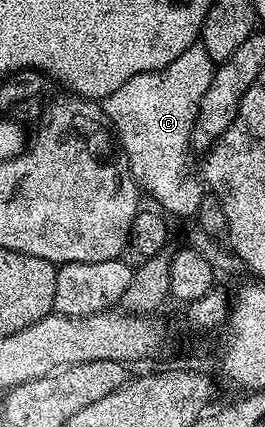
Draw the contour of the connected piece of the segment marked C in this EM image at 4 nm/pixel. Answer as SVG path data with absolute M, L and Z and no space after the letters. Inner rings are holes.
M192 44L175 62L159 70L127 78L115 94L105 97L103 116L111 125L120 151L129 162L129 172L138 189L154 200L162 213L196 217L199 202L207 195L202 177L189 169L193 127L201 111L203 94L211 86L215 61L200 44Z

